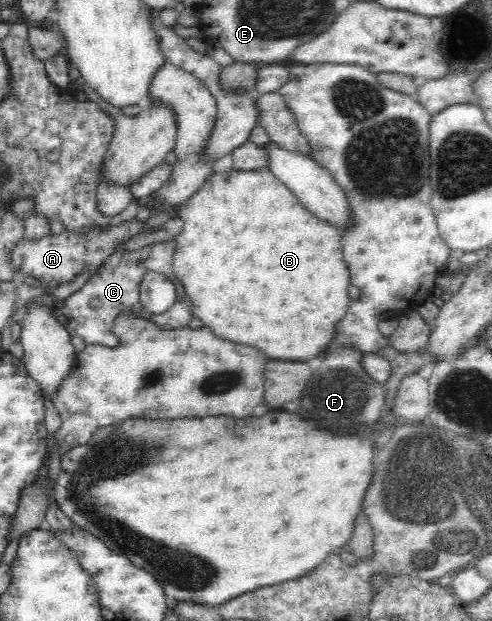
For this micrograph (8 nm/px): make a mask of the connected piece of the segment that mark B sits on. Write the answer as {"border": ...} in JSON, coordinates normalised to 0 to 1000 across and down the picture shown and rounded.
{"border":[[[520,272],[520,275],[467,274],[435,279],[423,291],[390,317],[362,330],[360,348],[370,354],[372,366],[358,382],[358,401],[350,427],[354,441],[366,449],[386,488],[398,520],[419,523],[435,533],[447,546],[463,546],[476,552],[500,552],[533,562],[549,578],[573,581],[630,581],[634,575],[657,572],[663,562],[683,546],[683,520],[703,507],[711,485],[707,462],[711,462],[711,435],[695,411],[695,377],[669,359],[646,356],[646,351],[622,338],[614,325],[573,295],[547,272]]]}

